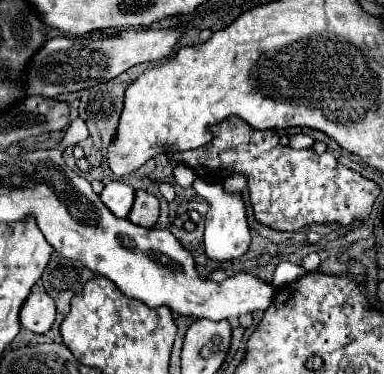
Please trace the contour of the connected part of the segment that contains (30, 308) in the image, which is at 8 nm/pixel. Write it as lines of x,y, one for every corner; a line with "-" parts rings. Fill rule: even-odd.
31,293
21,311
21,325
33,333
47,333
55,321
55,303
45,293

